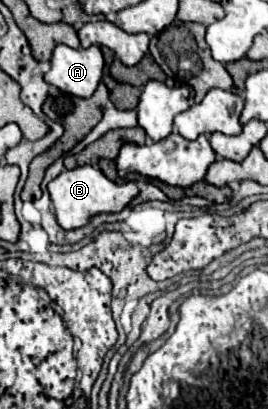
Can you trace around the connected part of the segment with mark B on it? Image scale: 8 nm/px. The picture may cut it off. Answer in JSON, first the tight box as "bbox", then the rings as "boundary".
{"bbox":[48,166,138,230],"boundary":[[[78,166],[74,170],[64,170],[58,178],[54,178],[48,184],[48,192],[56,210],[58,224],[64,230],[76,230],[86,226],[96,214],[110,214],[120,212],[124,206],[128,206],[130,200],[138,196],[138,188],[134,182],[126,184],[114,184],[108,180],[98,168],[94,166]]]}

